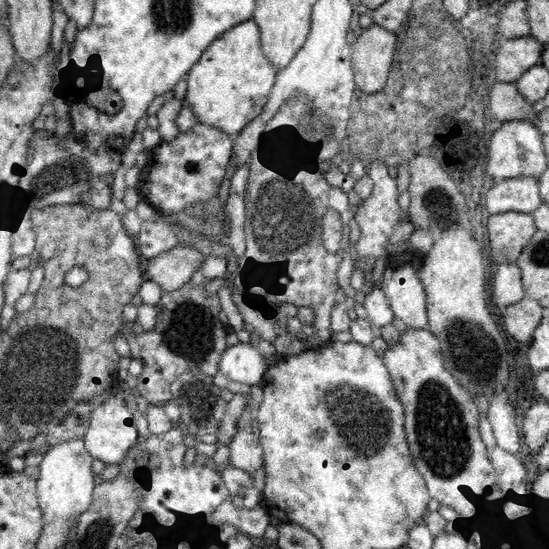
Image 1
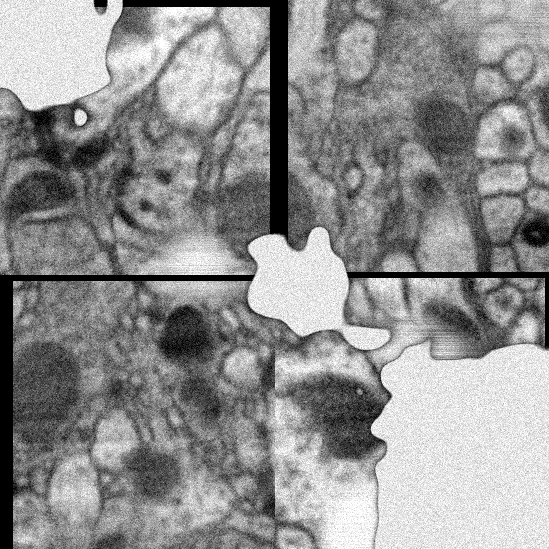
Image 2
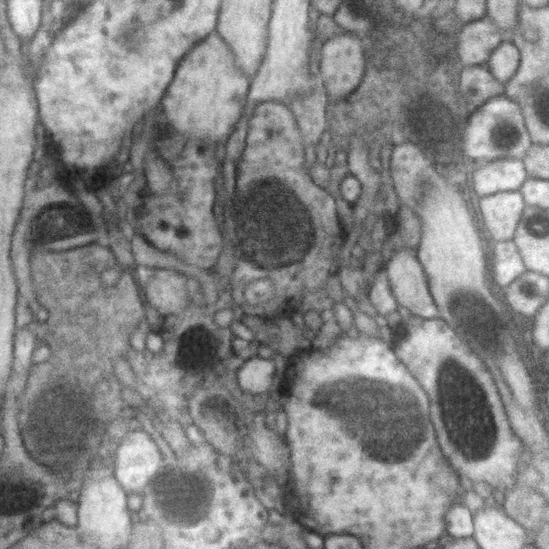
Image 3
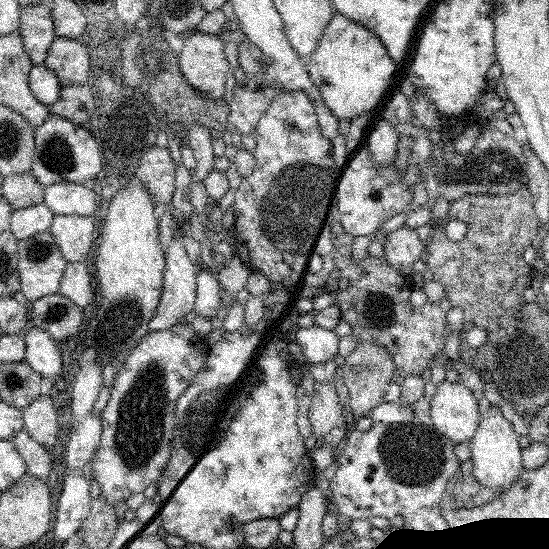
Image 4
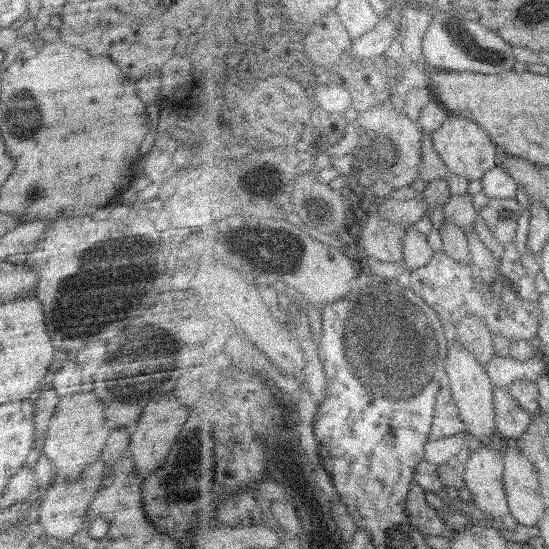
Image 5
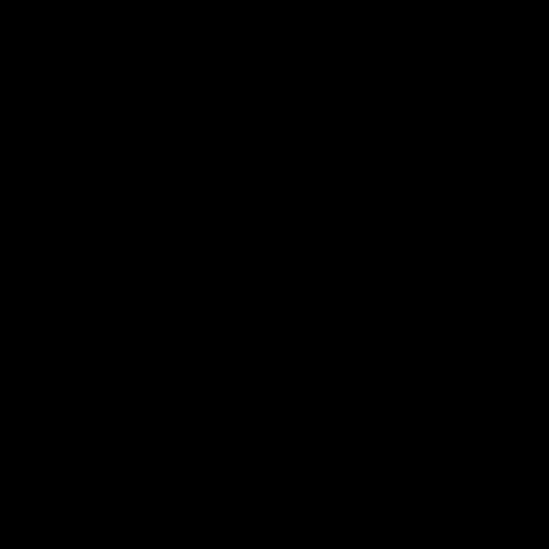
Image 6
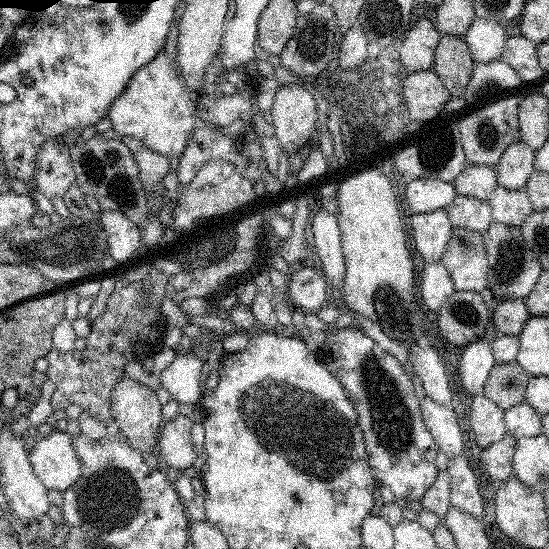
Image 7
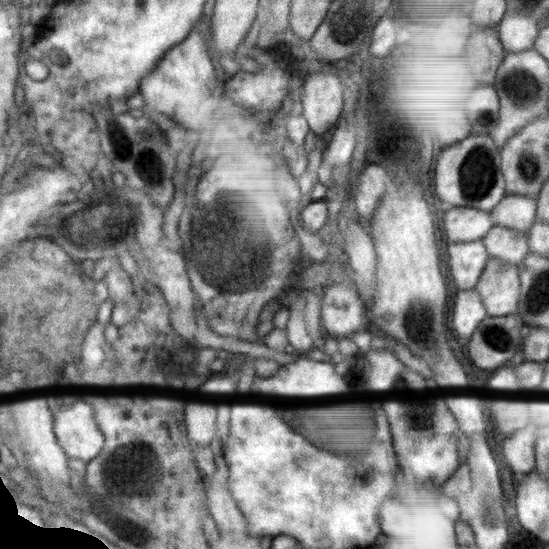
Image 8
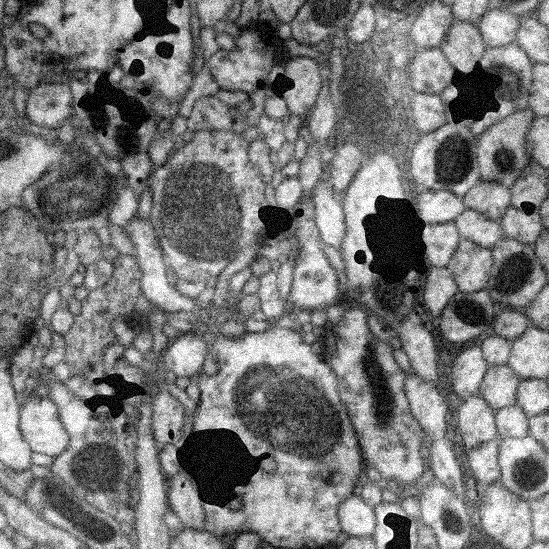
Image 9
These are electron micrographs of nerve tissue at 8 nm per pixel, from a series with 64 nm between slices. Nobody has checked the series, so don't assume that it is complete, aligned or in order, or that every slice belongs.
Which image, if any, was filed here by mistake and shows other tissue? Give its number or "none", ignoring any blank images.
5

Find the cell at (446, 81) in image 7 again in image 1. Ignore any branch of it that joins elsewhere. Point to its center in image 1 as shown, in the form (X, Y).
(544, 14)

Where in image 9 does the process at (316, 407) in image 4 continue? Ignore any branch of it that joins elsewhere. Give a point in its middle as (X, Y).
(168, 415)

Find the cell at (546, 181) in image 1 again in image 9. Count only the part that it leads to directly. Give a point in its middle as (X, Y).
(492, 199)

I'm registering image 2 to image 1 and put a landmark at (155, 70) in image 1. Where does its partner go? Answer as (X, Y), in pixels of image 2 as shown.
(120, 82)

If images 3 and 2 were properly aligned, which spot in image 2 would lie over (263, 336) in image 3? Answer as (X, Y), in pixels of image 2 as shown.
(251, 324)

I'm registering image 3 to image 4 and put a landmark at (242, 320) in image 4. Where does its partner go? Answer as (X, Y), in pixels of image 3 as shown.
(353, 319)

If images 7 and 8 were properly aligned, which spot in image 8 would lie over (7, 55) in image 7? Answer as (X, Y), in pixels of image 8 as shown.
(42, 32)

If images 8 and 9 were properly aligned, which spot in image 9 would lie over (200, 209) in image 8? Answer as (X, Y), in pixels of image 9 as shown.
(175, 181)

